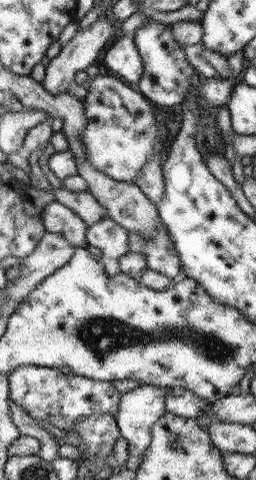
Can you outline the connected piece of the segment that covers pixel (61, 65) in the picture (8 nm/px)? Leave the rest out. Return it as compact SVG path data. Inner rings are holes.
M104 16L85 29L77 29L71 40L60 46L60 51L55 58L47 61L45 75L40 82L43 90L53 96L66 92L76 76L81 77L88 65L96 64L97 53L111 40L111 36L113 36L113 23L109 23Z

